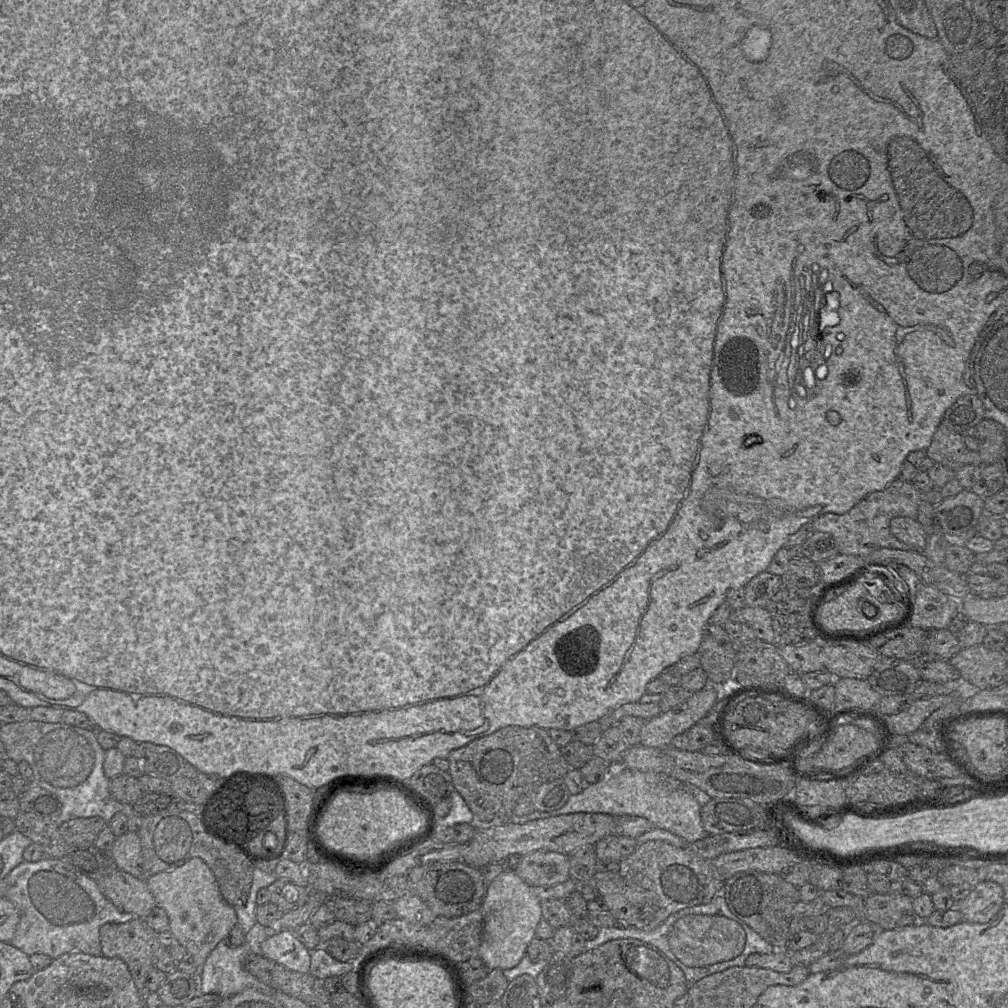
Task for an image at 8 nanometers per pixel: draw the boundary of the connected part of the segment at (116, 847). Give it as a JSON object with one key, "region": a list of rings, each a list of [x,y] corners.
{"region":[[[128,831],[116,837],[110,853],[118,869],[126,871],[137,878],[142,878],[142,849],[138,833]]]}

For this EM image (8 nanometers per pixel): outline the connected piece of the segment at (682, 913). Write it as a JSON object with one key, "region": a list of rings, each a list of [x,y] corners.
{"region":[[[722,894],[715,896],[708,904],[692,906],[671,914],[651,931],[618,925],[601,927],[593,940],[586,940],[584,952],[608,941],[622,938],[638,939],[659,948],[682,969],[690,985],[730,967],[746,966],[745,961],[751,954],[771,954],[776,950],[773,945],[730,911]]]}

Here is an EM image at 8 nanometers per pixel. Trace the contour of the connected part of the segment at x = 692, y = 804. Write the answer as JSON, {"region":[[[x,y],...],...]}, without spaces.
{"region":[[[620,766],[614,767],[610,774],[603,780],[588,784],[580,793],[570,794],[569,799],[561,808],[549,811],[553,816],[585,812],[604,813],[612,816],[639,816],[649,820],[654,828],[636,838],[637,845],[651,840],[661,840],[674,846],[686,848],[688,842],[696,842],[706,837],[706,832],[701,823],[700,802],[682,785],[682,788],[664,786],[664,776],[670,776],[657,772],[642,772],[639,770]]]}

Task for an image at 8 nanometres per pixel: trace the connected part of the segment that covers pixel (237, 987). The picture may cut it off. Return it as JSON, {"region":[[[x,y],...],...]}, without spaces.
{"region":[[[223,941],[219,942],[204,963],[199,984],[200,994],[217,994],[227,998],[247,988],[273,993],[273,989],[243,968],[243,960],[249,953],[246,944],[229,947]]]}

